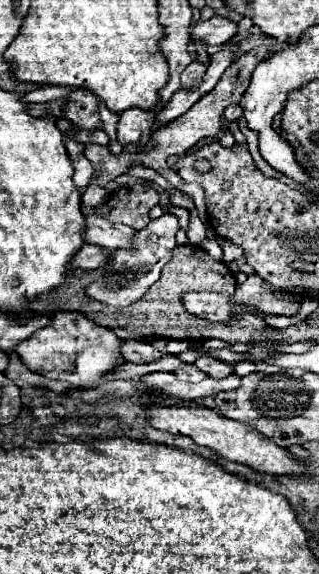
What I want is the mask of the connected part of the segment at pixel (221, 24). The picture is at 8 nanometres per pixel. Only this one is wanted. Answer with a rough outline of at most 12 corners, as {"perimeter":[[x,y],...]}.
{"perimeter":[[211,17],[193,27],[191,37],[207,45],[225,45],[239,25],[227,17]]}

